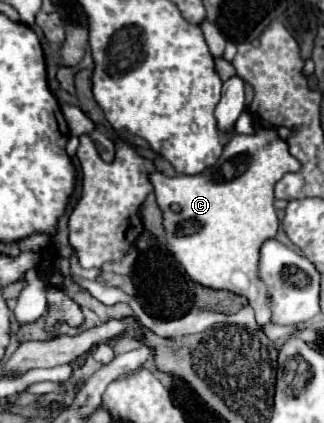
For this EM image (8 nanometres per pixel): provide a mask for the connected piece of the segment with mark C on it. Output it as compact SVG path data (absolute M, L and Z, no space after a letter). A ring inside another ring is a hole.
M257 122L253 134L235 134L221 158L217 160L217 166L213 164L209 170L197 176L165 176L161 172L151 174L151 182L155 186L157 202L163 210L163 226L167 232L167 246L169 252L175 256L175 260L185 268L187 276L207 288L225 288L233 294L245 296L249 304L257 310L259 324L269 324L271 318L263 316L269 312L265 306L267 286L259 278L259 250L265 240L271 240L277 236L279 230L279 218L273 208L273 188L287 172L299 172L301 162L295 160L289 152L289 144L277 134L277 130L269 122Z

